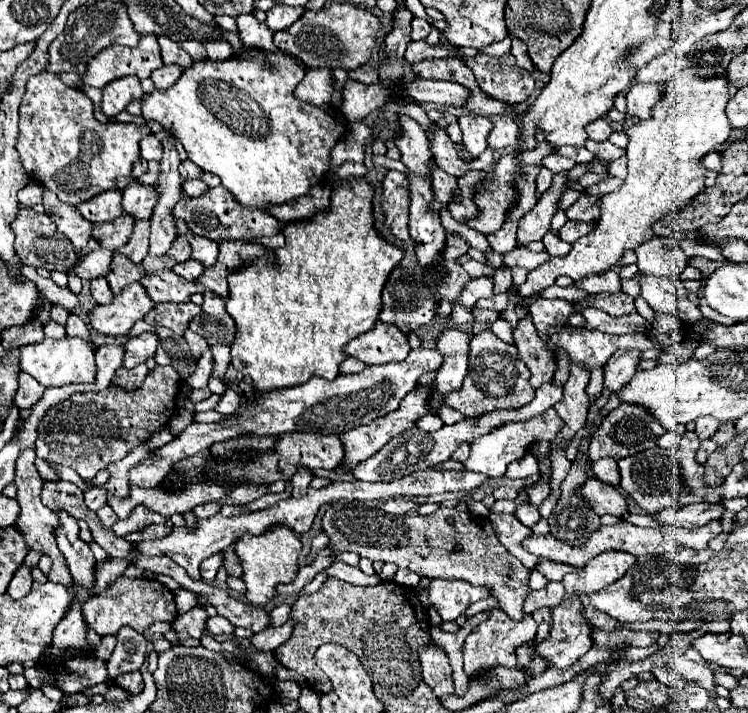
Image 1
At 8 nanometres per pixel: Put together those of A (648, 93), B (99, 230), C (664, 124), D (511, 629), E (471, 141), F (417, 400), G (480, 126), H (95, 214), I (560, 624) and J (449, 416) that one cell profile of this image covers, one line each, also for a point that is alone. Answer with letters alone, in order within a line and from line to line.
A
B
C
D
E G
F
H
I
J

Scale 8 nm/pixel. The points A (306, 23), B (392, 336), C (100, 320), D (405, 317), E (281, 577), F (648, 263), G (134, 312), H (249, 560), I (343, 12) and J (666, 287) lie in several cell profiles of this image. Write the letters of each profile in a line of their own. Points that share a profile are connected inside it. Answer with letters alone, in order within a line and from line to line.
A I
B
C G
D
E H
F
J

